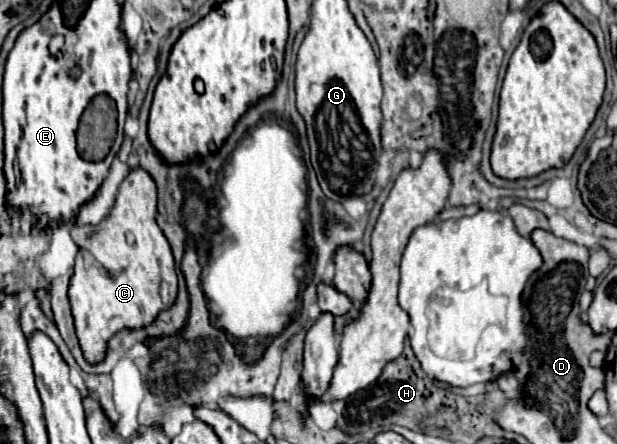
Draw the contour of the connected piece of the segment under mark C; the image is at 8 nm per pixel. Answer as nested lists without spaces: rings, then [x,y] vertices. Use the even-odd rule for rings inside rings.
[[[131,169],[129,175],[121,181],[119,191],[115,195],[115,203],[101,223],[81,225],[75,221],[71,225],[71,237],[79,245],[79,253],[75,259],[75,271],[71,275],[67,295],[69,295],[81,349],[87,361],[91,363],[97,363],[105,357],[107,341],[117,331],[121,331],[123,327],[139,329],[149,325],[159,315],[159,311],[169,307],[177,297],[177,275],[175,275],[173,253],[163,231],[155,223],[155,213],[157,213],[157,187],[153,177],[145,169]],[[159,281],[165,281],[169,287],[167,299],[161,297]]]

